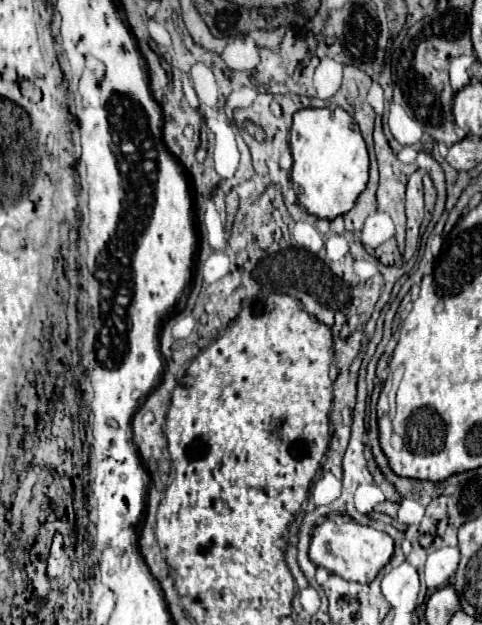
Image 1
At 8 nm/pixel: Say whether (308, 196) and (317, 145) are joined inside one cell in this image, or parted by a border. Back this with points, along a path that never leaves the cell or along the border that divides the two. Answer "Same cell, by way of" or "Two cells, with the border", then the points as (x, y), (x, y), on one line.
Same cell, by way of (314, 171)

